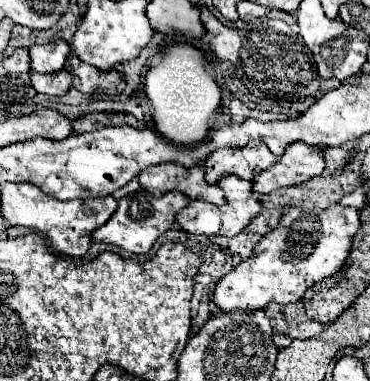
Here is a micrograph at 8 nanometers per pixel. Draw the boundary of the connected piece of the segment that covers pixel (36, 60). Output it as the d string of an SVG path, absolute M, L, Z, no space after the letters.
M56 39L46 45L32 45L32 71L36 73L56 73L64 67L64 61L70 53L70 45L64 39Z

